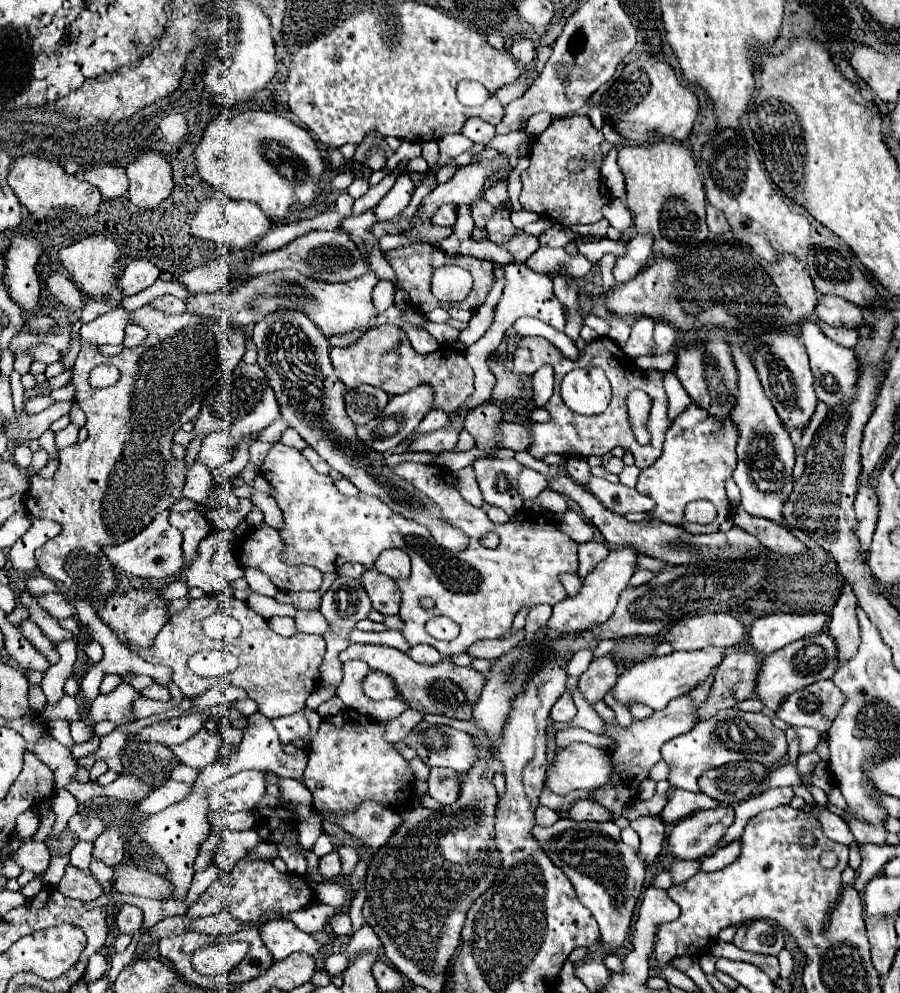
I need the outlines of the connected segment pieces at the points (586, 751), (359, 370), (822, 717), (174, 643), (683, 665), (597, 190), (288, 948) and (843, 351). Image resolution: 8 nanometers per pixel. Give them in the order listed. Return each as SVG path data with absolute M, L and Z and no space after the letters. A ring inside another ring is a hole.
M573 742L555 756L553 768L547 772L547 788L555 794L571 790L597 790L613 776L613 762L607 750Z
M383 324L383 326L377 326L369 332L365 332L363 338L349 348L331 348L331 362L337 372L337 378L349 388L369 384L369 386L377 386L377 388L385 390L389 396L395 396L395 394L413 390L421 384L429 384L429 386L433 386L432 408L443 410L445 414L453 414L459 408L463 408L465 402L469 400L469 396L473 394L473 370L467 364L465 354L461 350L455 350L453 346L441 346L441 348L443 350L435 350L425 356L417 354L411 348L411 344L401 328ZM387 350L397 350L401 354L397 368L387 368L381 364L381 354Z
M819 680L789 696L777 710L777 716L789 726L809 726L817 732L827 732L835 720L845 696L833 680Z
M231 592L188 600L189 606L181 614L171 616L165 628L161 628L155 644L137 652L143 660L169 666L173 670L173 682L189 698L201 696L222 683L229 687L229 700L233 688L245 688L249 698L259 704L259 712L269 718L289 716L305 706L307 696L315 690L319 680L319 666L325 654L323 636L279 636L245 602L233 598Z
M707 648L701 652L673 652L669 656L651 656L643 662L637 662L629 670L625 670L617 684L611 688L611 694L617 702L631 708L633 704L645 704L653 710L663 710L673 698L693 690L709 672L723 660L725 652L719 648Z
M587 116L553 118L551 126L541 136L547 138L535 138L533 160L521 174L521 206L529 212L537 212L539 216L545 214L545 218L561 220L563 224L593 224L601 220L601 208L609 202L609 192L599 170L593 166L593 156L597 152L607 154L615 144L605 142L601 132L593 128ZM569 158L583 158L585 168L581 172L573 172L571 176L571 172L567 170Z
M269 920L261 926L261 938L265 946L271 950L273 958L287 958L293 952L305 952L315 956L321 950L309 934L301 932L291 920Z
M805 320L803 326L801 326L801 338L803 338L803 344L807 348L807 354L809 354L809 362L811 362L811 372L813 372L813 378L815 378L815 394L821 402L825 404L841 404L841 400L849 400L849 392L853 392L853 384L857 384L857 360L853 360L853 350L851 348L845 348L845 346L839 346L837 342L829 340L819 324L815 320ZM825 374L833 374L833 384L831 386L823 386L821 380Z

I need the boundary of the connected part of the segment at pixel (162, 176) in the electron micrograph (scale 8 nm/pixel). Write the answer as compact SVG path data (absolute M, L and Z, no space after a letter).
M155 152L139 154L127 166L129 176L129 198L139 208L159 206L173 190L171 166Z

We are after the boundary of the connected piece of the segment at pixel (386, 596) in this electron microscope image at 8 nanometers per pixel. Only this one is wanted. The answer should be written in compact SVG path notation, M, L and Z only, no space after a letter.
M375 568L367 570L361 578L373 602L373 608L383 616L397 616L401 604L401 590L397 588L397 584L389 576L377 572Z

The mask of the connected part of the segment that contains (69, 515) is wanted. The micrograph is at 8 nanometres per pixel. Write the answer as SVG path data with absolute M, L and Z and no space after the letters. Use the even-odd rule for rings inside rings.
M143 306L133 312L133 324L139 324L149 332L147 340L137 348L123 350L111 358L101 356L93 346L81 348L73 366L73 382L77 384L75 400L89 420L89 436L83 444L67 446L61 450L61 464L53 478L41 478L39 474L31 476L31 486L25 496L25 508L33 518L49 518L61 526L61 532L53 540L37 548L37 568L41 574L59 582L69 592L85 594L85 598L99 598L99 594L109 596L117 586L111 564L101 548L129 540L133 534L141 532L159 512L171 508L177 500L183 498L185 472L189 466L185 460L177 460L173 456L173 434L183 422L199 414L205 392L209 392L221 374L237 368L245 354L245 332L223 328L215 318L195 316L189 312L167 316L151 306ZM99 364L113 364L119 368L121 376L113 386L93 388L89 384L89 372Z

